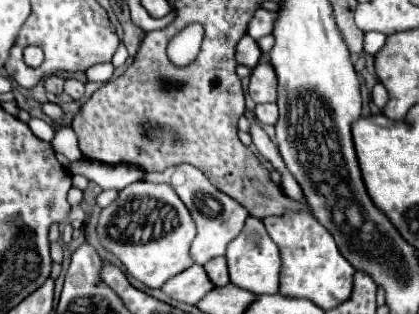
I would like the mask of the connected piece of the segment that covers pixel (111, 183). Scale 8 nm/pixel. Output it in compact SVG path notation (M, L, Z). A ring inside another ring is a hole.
M79 160L79 162L71 162L69 164L69 172L71 174L81 174L87 180L97 182L103 190L105 188L117 188L123 190L125 186L143 180L145 172L141 168L131 164L117 164L117 166L109 166L109 164L101 164L101 162L93 162L93 160Z

